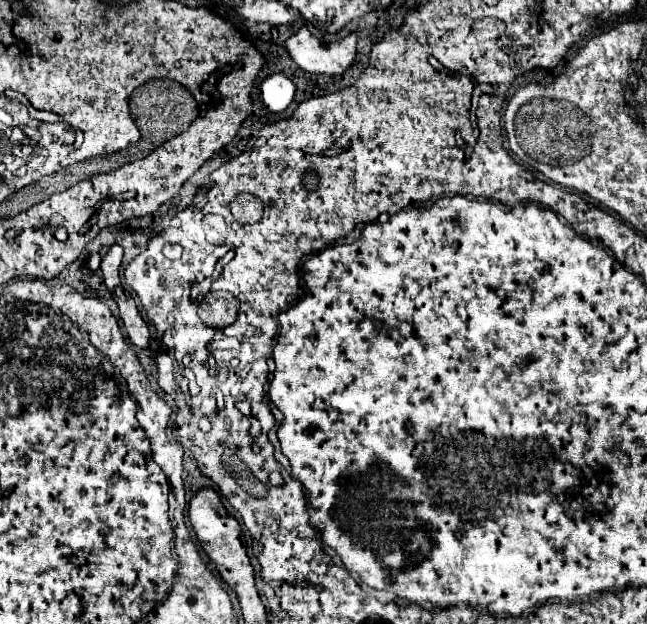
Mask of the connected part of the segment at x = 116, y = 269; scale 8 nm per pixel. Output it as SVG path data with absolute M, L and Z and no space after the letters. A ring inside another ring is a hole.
M114 244L114 246L108 250L108 254L102 258L102 264L100 264L102 274L106 274L106 278L108 278L108 276L110 276L110 278L118 278L118 274L120 274L120 264L122 264L122 248L120 248L118 244Z

